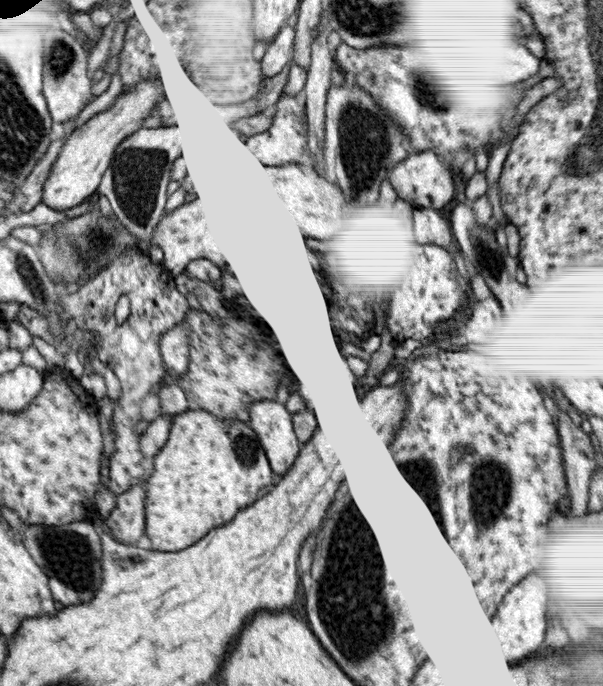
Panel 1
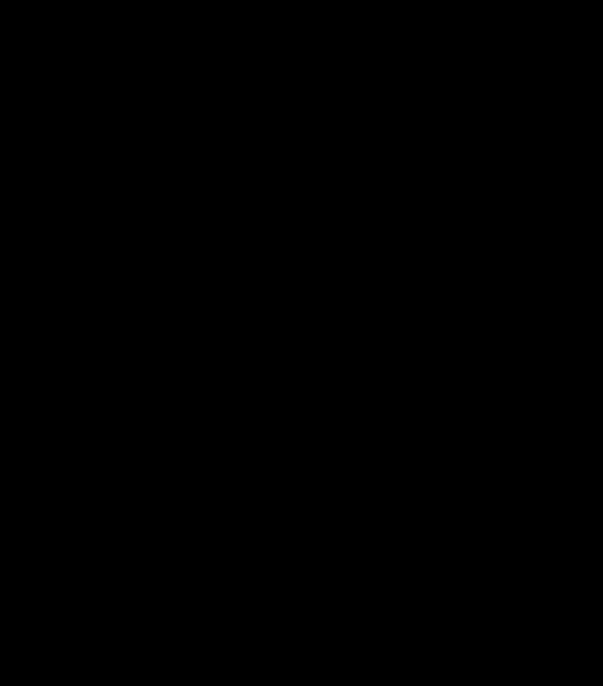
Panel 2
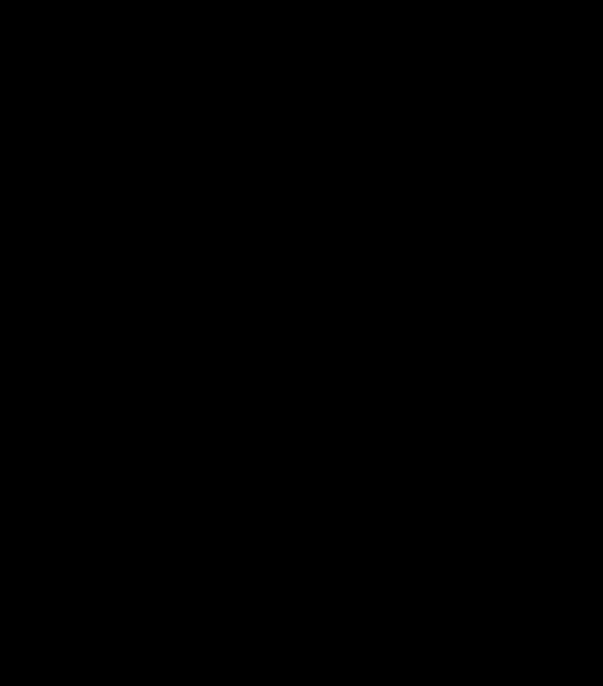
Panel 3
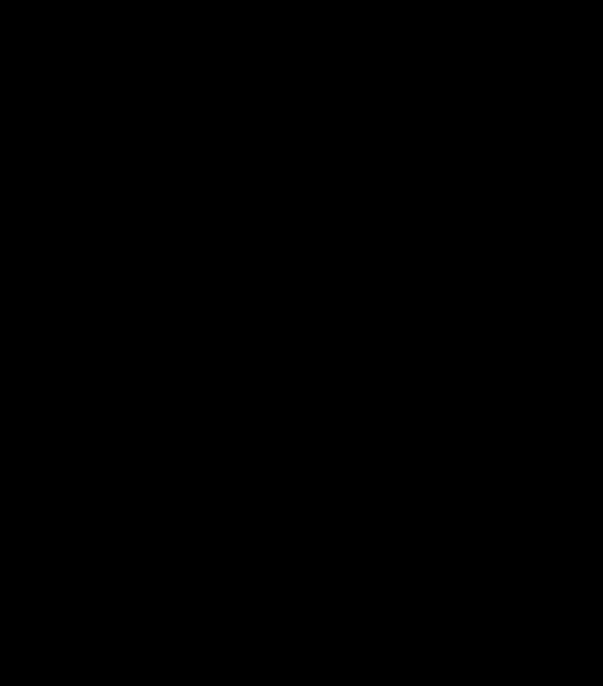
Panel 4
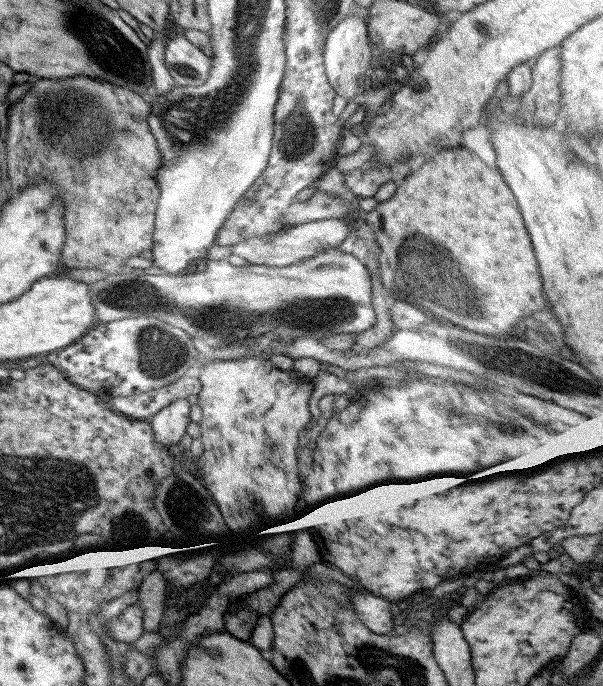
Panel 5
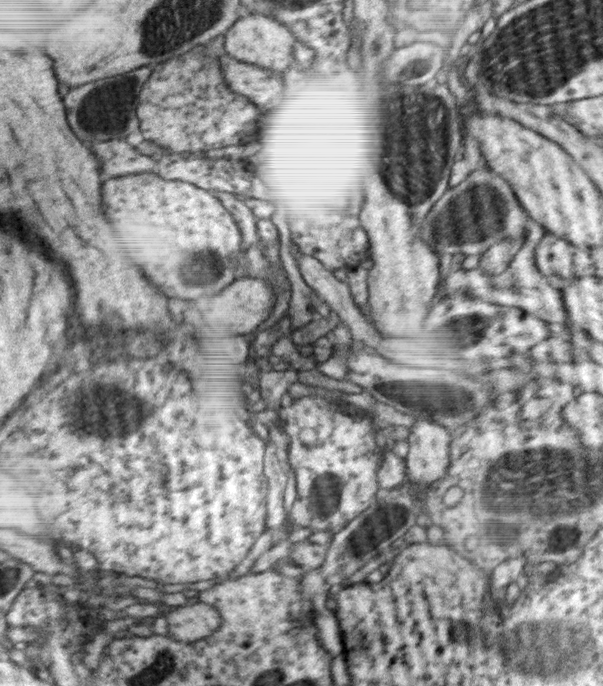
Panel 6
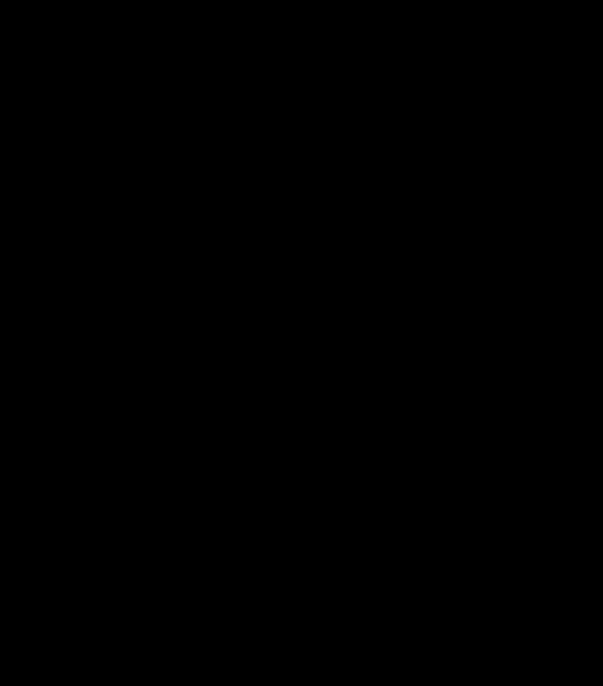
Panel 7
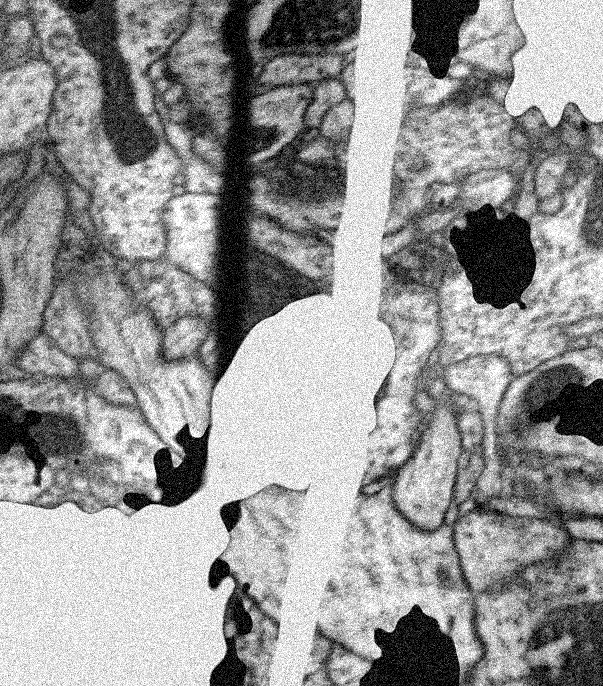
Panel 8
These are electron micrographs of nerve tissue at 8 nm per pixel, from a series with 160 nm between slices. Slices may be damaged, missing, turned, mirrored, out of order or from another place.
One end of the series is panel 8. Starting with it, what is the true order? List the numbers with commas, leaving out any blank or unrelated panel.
8, 1, 6, 5

